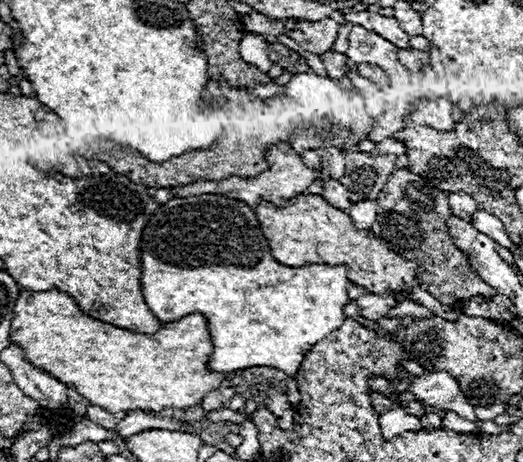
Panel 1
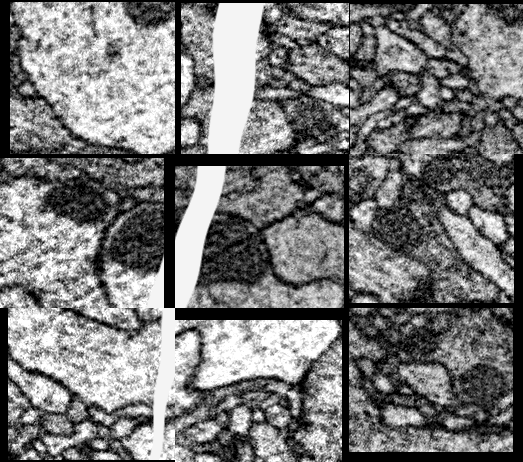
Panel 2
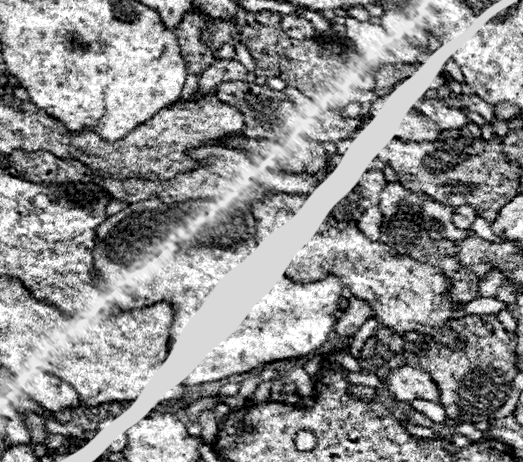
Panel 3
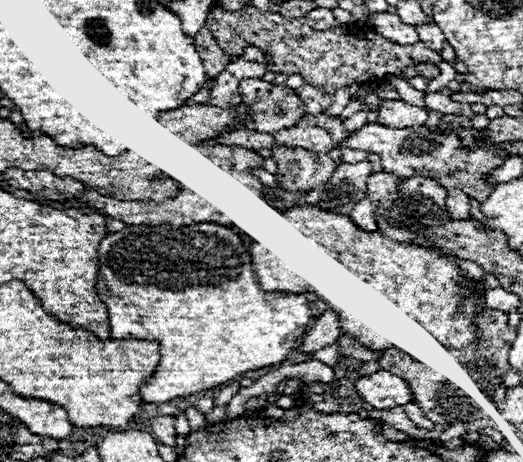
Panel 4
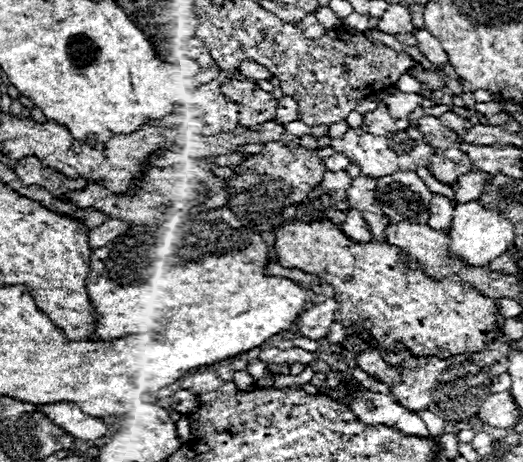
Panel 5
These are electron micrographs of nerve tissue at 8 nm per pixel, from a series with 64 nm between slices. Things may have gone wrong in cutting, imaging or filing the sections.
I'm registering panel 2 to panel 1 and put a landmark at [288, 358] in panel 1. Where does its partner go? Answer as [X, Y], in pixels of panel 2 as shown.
[288, 374]

